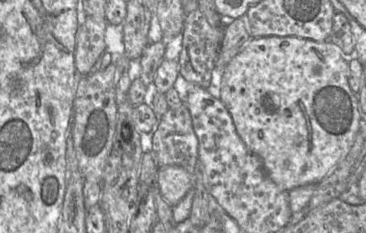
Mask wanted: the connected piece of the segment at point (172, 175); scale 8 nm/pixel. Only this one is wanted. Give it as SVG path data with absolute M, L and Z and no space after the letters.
M163 166L159 167L157 183L164 200L174 207L194 188L194 176L180 166Z

